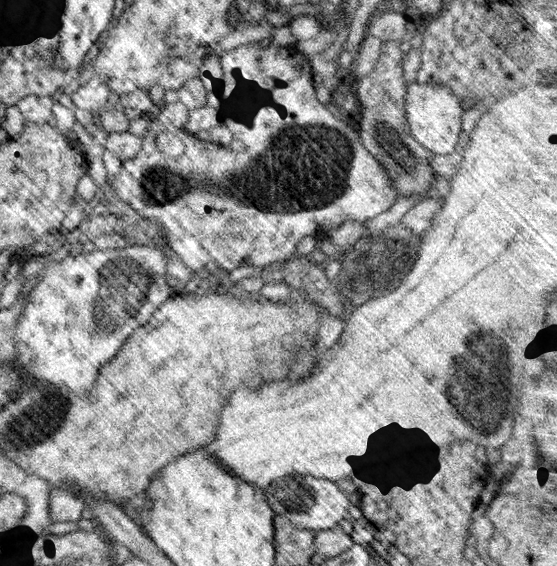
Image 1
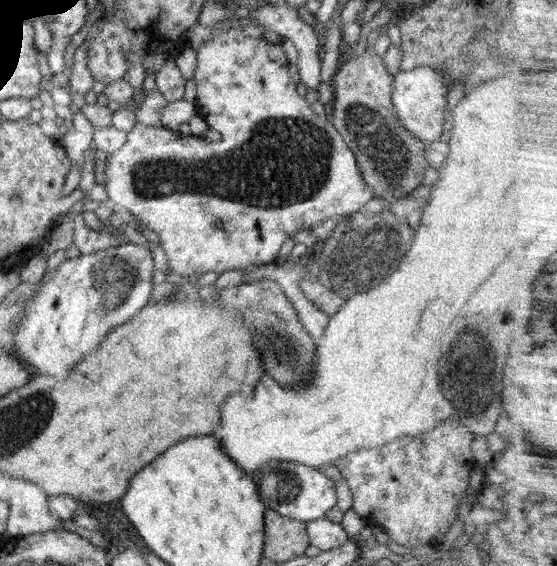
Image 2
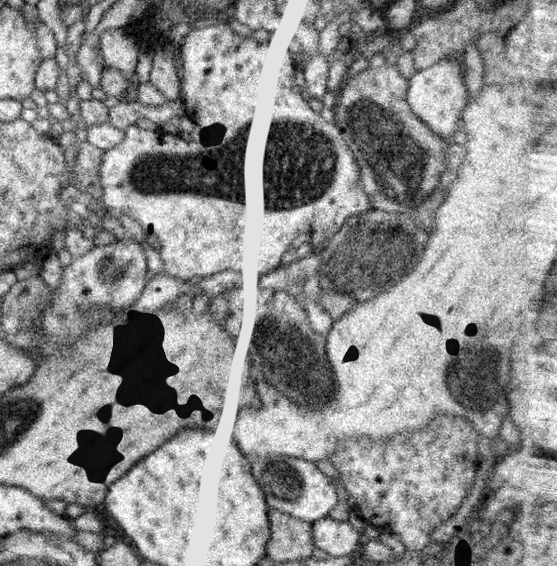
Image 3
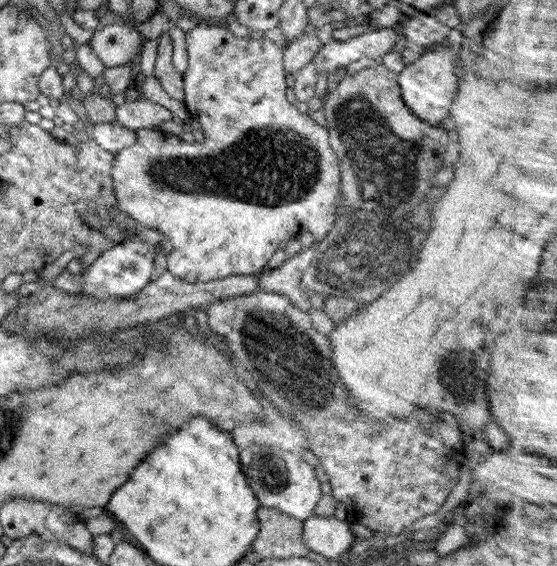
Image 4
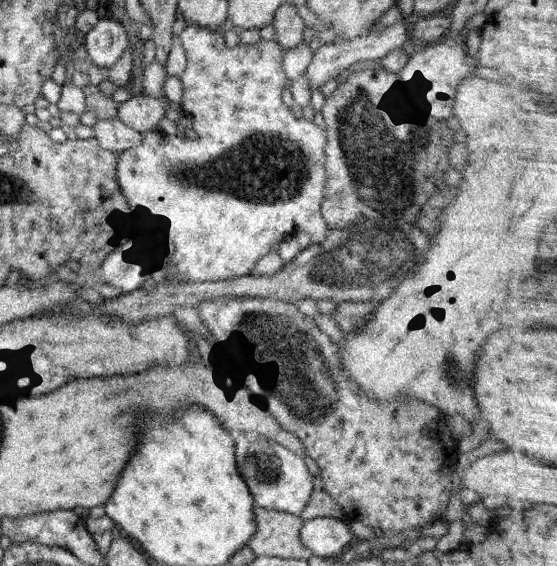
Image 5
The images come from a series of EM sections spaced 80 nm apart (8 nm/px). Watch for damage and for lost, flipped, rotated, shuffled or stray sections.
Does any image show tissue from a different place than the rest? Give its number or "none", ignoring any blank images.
none

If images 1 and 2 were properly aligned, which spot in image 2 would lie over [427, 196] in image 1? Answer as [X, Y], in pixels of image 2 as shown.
[411, 185]

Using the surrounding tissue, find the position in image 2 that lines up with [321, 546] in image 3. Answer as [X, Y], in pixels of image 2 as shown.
[313, 545]

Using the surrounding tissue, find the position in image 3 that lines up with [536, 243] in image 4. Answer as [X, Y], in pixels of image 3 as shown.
[546, 245]

